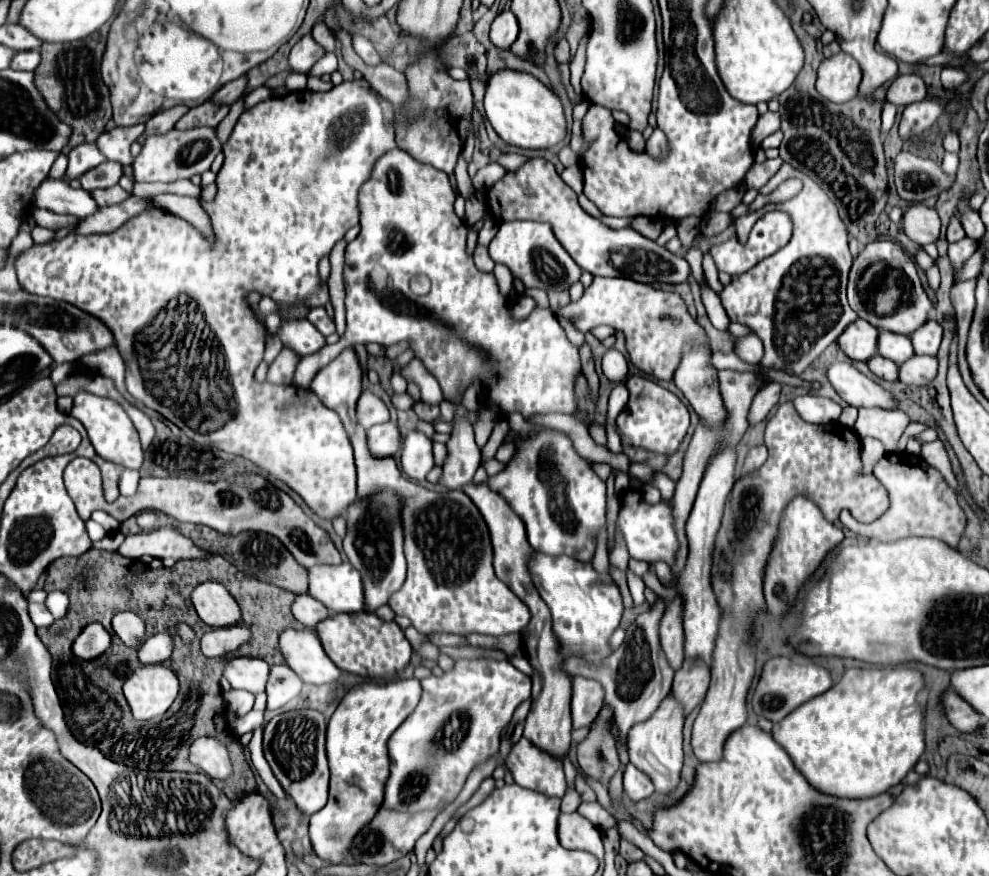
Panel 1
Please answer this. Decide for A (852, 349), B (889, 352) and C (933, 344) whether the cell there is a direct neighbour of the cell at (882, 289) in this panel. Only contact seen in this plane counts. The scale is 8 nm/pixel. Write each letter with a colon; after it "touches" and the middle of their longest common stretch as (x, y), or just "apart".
A: touches (870, 323)
B: touches (895, 332)
C: touches (921, 327)

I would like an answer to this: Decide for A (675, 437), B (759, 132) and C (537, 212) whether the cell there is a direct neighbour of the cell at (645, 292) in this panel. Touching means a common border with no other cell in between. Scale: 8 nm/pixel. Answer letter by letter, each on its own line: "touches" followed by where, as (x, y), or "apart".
A: touches (649, 376)
B: apart
C: touches (624, 276)

